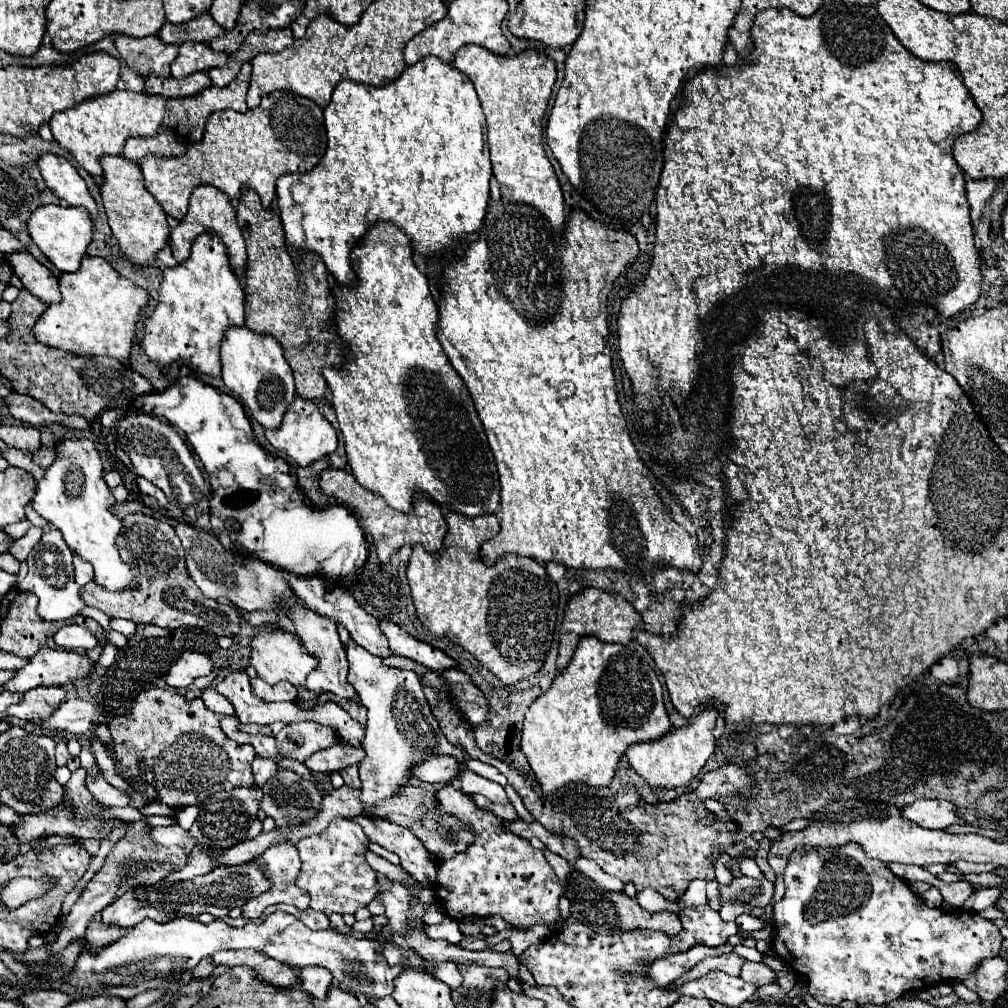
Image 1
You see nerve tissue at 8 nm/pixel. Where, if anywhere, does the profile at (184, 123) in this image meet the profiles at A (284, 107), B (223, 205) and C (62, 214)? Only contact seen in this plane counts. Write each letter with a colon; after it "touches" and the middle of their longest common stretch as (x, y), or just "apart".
A: touches (208, 118)
B: apart
C: apart

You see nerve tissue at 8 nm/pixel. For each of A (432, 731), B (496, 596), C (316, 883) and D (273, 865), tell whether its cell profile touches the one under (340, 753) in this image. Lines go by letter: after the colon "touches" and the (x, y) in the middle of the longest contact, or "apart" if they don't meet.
A: touches (362, 756)
B: apart
C: apart
D: apart

